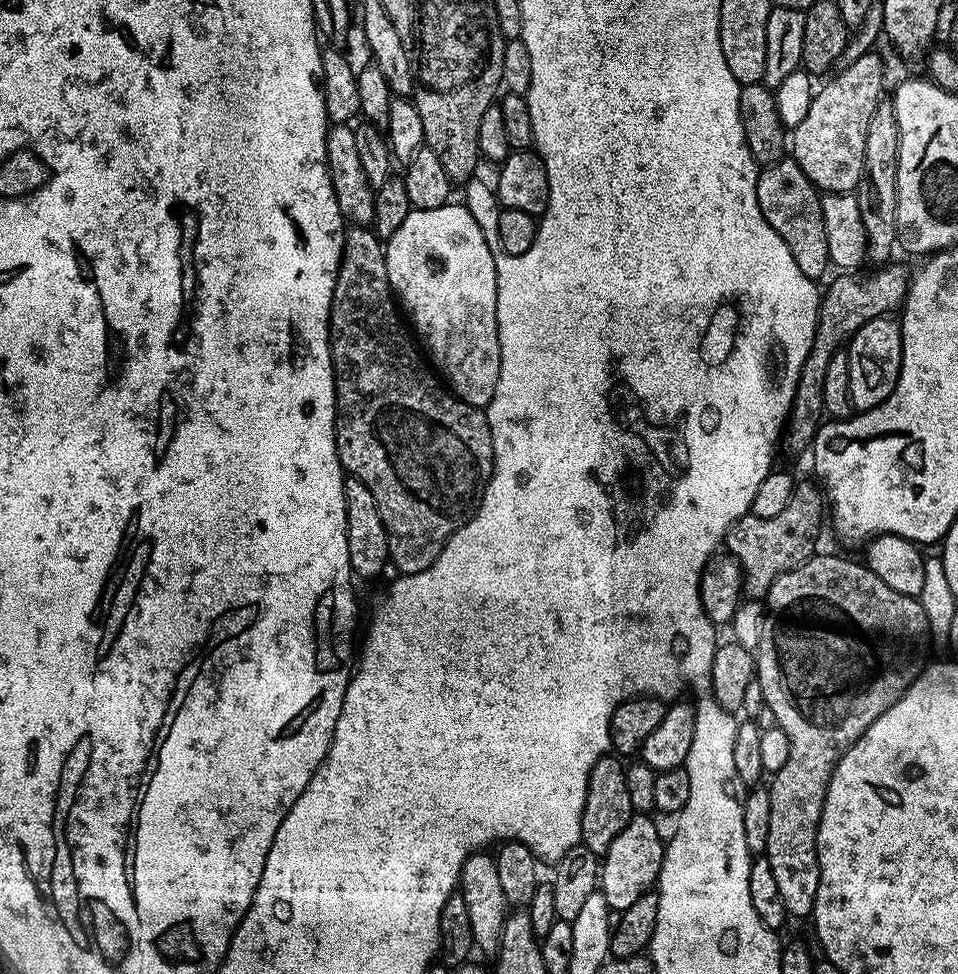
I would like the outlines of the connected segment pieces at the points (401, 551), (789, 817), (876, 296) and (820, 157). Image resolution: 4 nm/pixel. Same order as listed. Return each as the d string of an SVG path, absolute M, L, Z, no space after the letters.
M368 226L349 227L344 233L344 253L334 286L332 308L328 311L336 387L336 449L345 473L366 482L370 494L374 494L374 502L378 502L378 514L382 514L389 534L391 567L409 576L430 567L438 554L442 554L448 539L475 514L492 477L494 442L487 415L441 383L437 373L426 363L421 349L412 345L413 337L399 315L386 274L381 237Z
M820 555L809 556L798 567L781 574L774 582L774 586L770 586L766 597L768 621L765 624L760 647L755 653L756 679L761 682L764 707L768 712L772 711L772 716L776 719L773 720L775 727L786 730L786 738L790 738L790 758L786 758L786 766L782 766L782 770L778 770L771 777L772 784L767 785L770 794L770 826L766 838L766 859L770 862L770 870L774 873L778 891L782 894L782 902L786 905L789 917L792 918L796 918L796 916L811 917L814 910L814 902L818 894L818 882L820 881L816 839L818 838L818 826L822 818L822 806L826 798L828 783L834 774L834 766L842 758L842 754L846 754L846 750L850 746L854 746L854 742L858 742L858 738L862 738L862 734L866 734L869 726L886 710L890 710L890 706L894 706L894 702L898 702L898 698L902 698L905 690L915 682L916 677L920 675L929 659L927 656L928 646L930 647L926 612L917 597L898 594L898 590L886 586L886 582L882 582L882 578L878 578L878 574L874 574L874 570L870 570L867 563L860 561L859 564L858 561L847 560L844 556Z
M889 262L877 267L873 276L840 274L828 289L823 289L814 346L810 346L810 354L798 374L796 397L792 402L792 410L788 413L786 431L782 436L783 447L785 444L792 452L804 453L811 449L812 440L825 415L822 390L826 370L830 367L830 358L834 358L836 351L841 346L847 345L852 335L862 326L866 326L866 322L887 317L892 311L895 313L908 297L908 285L912 282L913 273L910 268L908 272L906 265L896 263Z
M873 50L844 64L829 84L819 85L810 102L806 118L790 132L790 156L802 166L806 178L821 193L855 193L862 178L862 162L866 154L866 130L874 115L874 106L885 95L884 60Z

